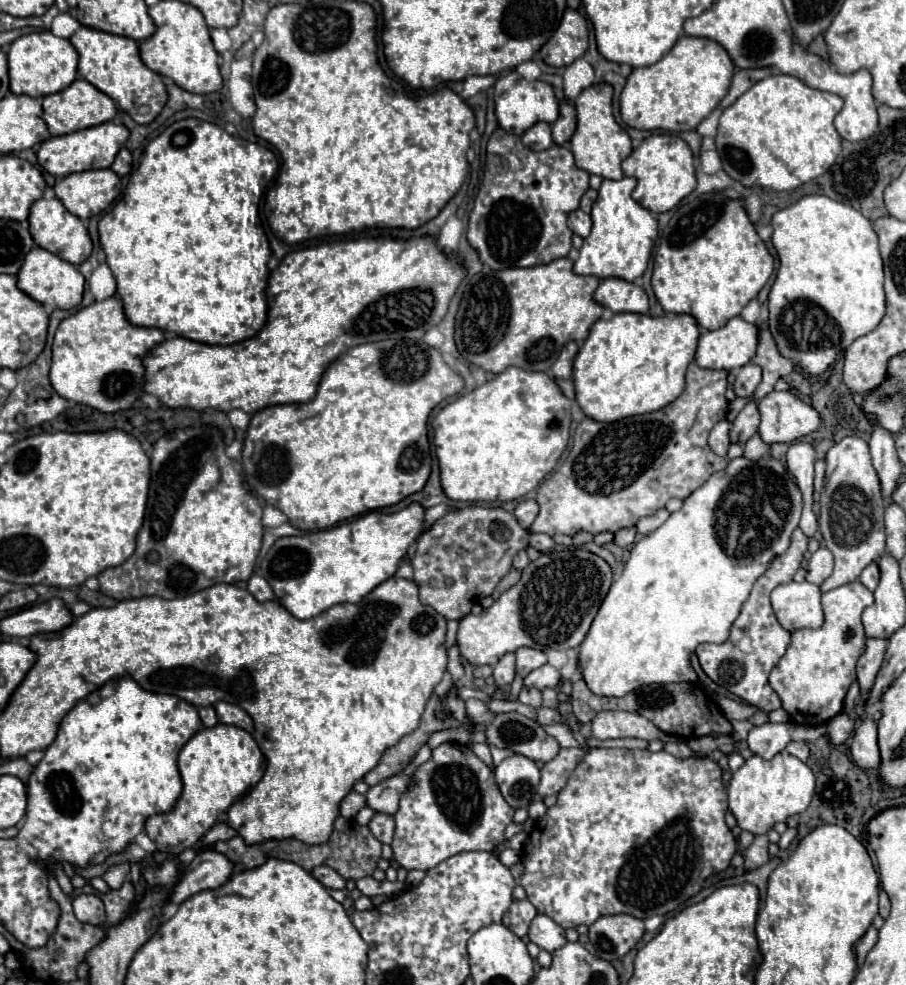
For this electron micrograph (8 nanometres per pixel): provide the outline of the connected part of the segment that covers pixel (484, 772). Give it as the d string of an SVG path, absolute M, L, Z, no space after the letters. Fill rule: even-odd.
M444 742L434 748L432 758L424 762L410 782L408 792L400 798L400 808L394 814L396 834L392 840L394 860L406 870L430 870L442 860L472 850L494 852L504 844L504 830L512 822L514 808L506 804L494 782L494 772L466 746L458 742Z

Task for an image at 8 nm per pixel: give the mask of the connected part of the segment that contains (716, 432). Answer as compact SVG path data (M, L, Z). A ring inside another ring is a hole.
M720 420L720 422L710 430L708 446L712 448L714 454L726 456L726 450L728 450L728 446L730 446L728 432L730 432L730 422L728 422L728 420Z

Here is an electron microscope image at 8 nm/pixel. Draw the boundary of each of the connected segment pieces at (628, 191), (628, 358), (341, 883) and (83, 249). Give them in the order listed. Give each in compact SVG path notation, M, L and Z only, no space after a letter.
M624 176L622 180L604 180L598 190L598 200L592 206L592 232L584 238L580 248L580 256L574 262L576 274L592 274L602 280L610 276L618 276L620 280L636 280L644 274L654 240L658 238L658 222L652 214L632 200L632 190L636 188L636 180Z
M622 312L614 314L608 320L598 320L590 328L588 338L574 358L572 382L576 390L576 404L588 418L598 422L614 422L664 408L666 404L674 402L684 390L684 374L694 360L698 336L698 324L688 314L666 314L662 318L652 318L646 314Z
M318 866L312 870L312 874L316 880L320 880L330 890L344 890L346 888L346 880L336 870L332 870L328 866Z
M40 198L40 200L36 200L32 204L32 208L30 208L28 222L30 222L30 234L32 234L34 242L40 248L44 248L44 250L60 256L62 260L66 260L66 262L70 262L74 266L80 264L80 262L84 262L90 256L90 252L92 252L92 240L88 236L86 226L82 224L82 220L78 216L70 214L58 198L52 198L52 200Z

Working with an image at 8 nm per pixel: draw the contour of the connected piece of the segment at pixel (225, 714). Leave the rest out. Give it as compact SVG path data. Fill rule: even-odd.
M220 700L220 702L214 704L214 708L216 708L216 714L218 714L218 722L220 724L232 724L232 726L244 728L246 732L252 732L254 730L252 718L240 706Z

